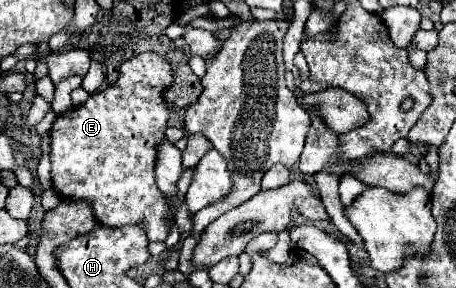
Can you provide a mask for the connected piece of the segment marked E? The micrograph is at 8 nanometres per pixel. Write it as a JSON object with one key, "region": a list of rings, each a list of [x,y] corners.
{"region":[[[140,53],[122,63],[120,77],[114,85],[104,91],[92,93],[86,103],[68,109],[58,115],[50,129],[50,175],[52,187],[68,201],[88,201],[92,205],[94,217],[104,227],[124,227],[130,223],[144,223],[148,241],[164,241],[170,231],[170,211],[156,187],[154,167],[156,167],[156,147],[166,139],[166,123],[170,117],[164,91],[174,83],[174,69],[158,53]]]}

